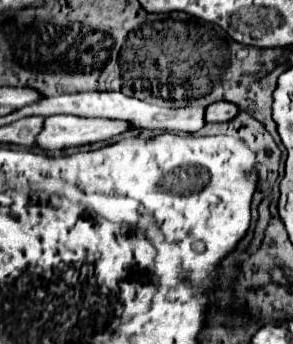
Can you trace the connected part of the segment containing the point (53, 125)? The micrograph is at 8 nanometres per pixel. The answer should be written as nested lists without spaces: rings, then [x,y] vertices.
[[[54,115],[44,119],[42,131],[36,137],[36,145],[44,151],[62,151],[70,147],[98,143],[124,131],[128,131],[128,125],[124,121]]]

